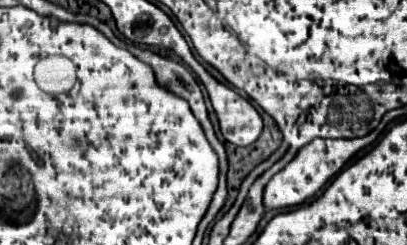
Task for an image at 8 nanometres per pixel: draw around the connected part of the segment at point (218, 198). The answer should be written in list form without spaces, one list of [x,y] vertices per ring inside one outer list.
[[[91,18],[91,22],[89,22],[91,26],[95,26],[99,32],[103,32],[115,46],[121,46],[121,48],[125,48],[125,50],[129,50],[135,58],[139,58],[141,62],[145,62],[145,64],[149,64],[151,68],[153,68],[153,72],[155,72],[155,78],[157,78],[157,82],[159,82],[159,86],[163,86],[163,88],[167,88],[169,92],[173,92],[175,96],[181,96],[181,98],[185,98],[187,102],[189,102],[189,106],[191,106],[191,112],[199,118],[199,124],[203,126],[203,132],[205,132],[205,138],[209,140],[209,144],[213,146],[213,150],[215,150],[215,154],[219,156],[219,164],[221,164],[221,172],[219,172],[219,186],[217,186],[217,190],[215,190],[215,194],[213,194],[213,204],[217,204],[217,206],[223,206],[223,202],[225,202],[225,198],[227,198],[227,186],[225,186],[225,170],[227,170],[227,154],[225,154],[225,148],[223,148],[223,144],[215,138],[215,132],[213,132],[213,126],[211,126],[211,122],[209,122],[209,116],[207,116],[207,108],[205,108],[205,102],[203,102],[203,94],[201,94],[201,88],[199,88],[199,82],[197,82],[197,78],[189,72],[189,68],[185,68],[183,64],[179,64],[179,62],[173,62],[173,60],[169,60],[169,58],[163,58],[163,56],[159,56],[159,54],[155,54],[155,52],[151,52],[151,50],[145,50],[145,48],[139,48],[139,46],[135,46],[135,44],[131,44],[131,42],[123,42],[123,40],[119,40],[115,34],[113,34],[113,30],[107,26],[107,24],[103,24],[101,20],[95,20],[95,18]]]

